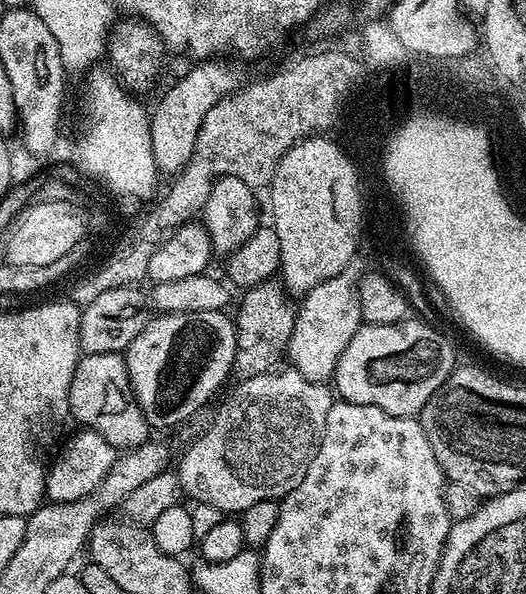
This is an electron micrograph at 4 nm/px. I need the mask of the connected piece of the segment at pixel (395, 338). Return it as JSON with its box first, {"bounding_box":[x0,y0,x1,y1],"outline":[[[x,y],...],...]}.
{"bounding_box":[334,320,458,418],"outline":[[[403,320],[385,326],[361,325],[354,340],[346,344],[336,365],[334,390],[343,401],[382,408],[382,412],[390,412],[390,416],[411,418],[419,415],[426,400],[430,400],[430,396],[434,396],[434,392],[438,392],[438,388],[452,375],[458,365],[458,359],[456,350],[446,335],[439,334],[432,326],[427,326],[427,321],[410,321]]]}

